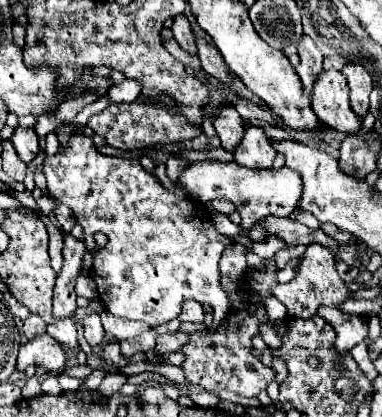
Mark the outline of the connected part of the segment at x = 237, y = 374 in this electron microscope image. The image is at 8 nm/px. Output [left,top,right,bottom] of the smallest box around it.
[180,258,286,398]

